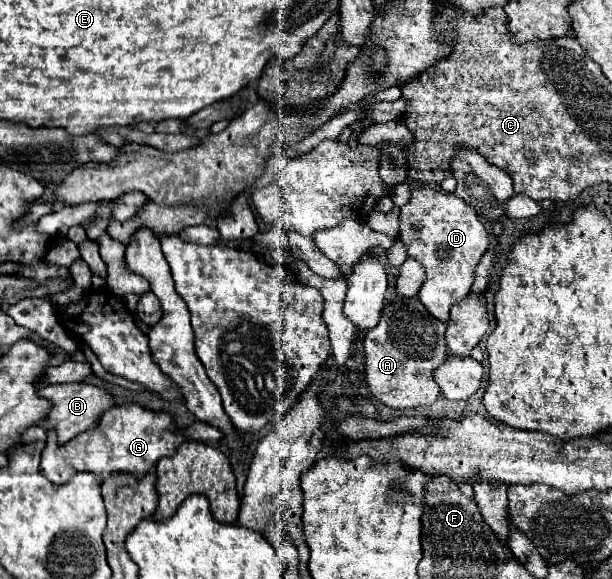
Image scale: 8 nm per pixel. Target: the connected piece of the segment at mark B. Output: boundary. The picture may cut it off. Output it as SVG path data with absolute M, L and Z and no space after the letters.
M63 383L63 385L47 385L47 387L39 387L39 395L45 399L53 401L53 407L49 411L49 415L45 415L45 419L41 421L41 427L45 431L55 431L57 433L57 441L59 445L67 443L69 439L73 439L75 435L87 431L87 429L95 429L99 415L113 407L115 401L113 397L103 389L103 387L95 387L95 385L85 385L85 383Z

